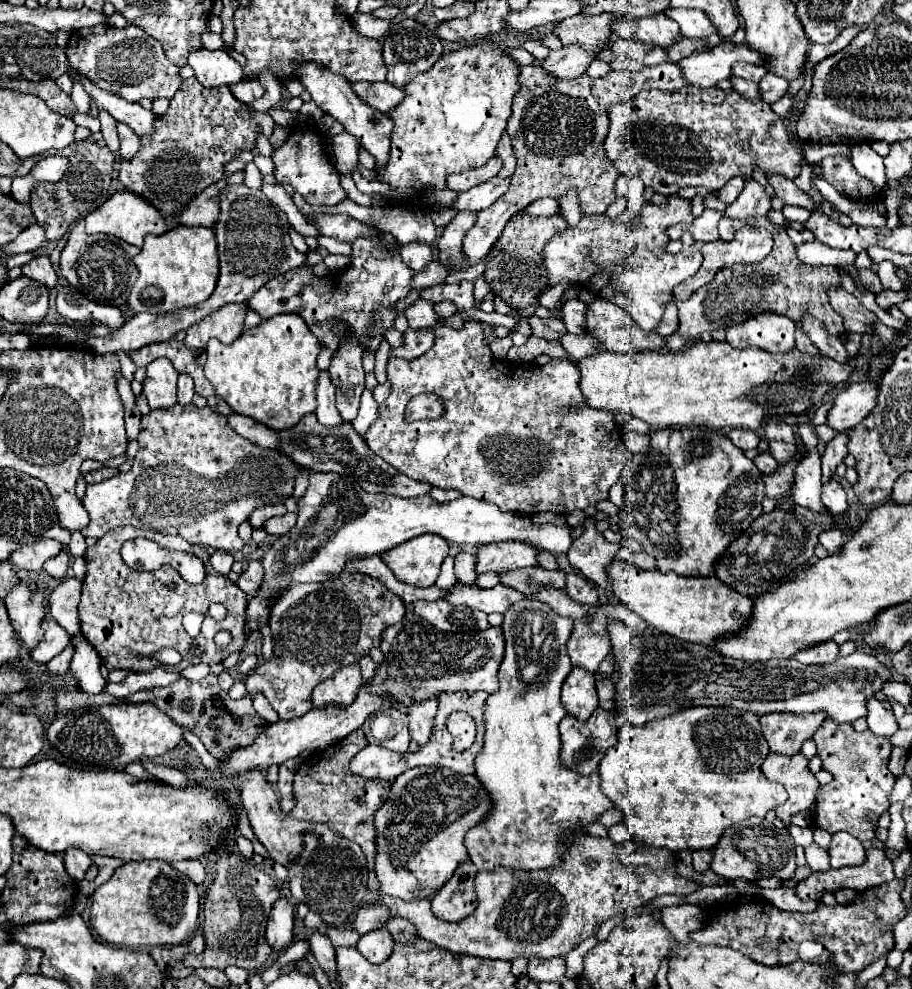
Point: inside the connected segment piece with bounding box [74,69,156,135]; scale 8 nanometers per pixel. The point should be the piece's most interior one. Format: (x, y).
(134, 115)

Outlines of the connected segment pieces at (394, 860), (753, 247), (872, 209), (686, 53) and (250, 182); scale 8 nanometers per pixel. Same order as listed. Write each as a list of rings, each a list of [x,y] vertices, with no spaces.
[[[414,767],[396,777],[390,785],[388,799],[374,811],[376,825],[376,877],[380,891],[404,901],[432,899],[452,877],[456,867],[468,859],[464,835],[488,813],[488,793],[474,775],[456,775],[444,767]]]
[[[742,227],[742,229],[738,229],[738,233],[734,235],[732,241],[718,239],[714,243],[704,243],[704,247],[702,247],[704,263],[702,263],[702,267],[698,269],[698,273],[694,277],[690,277],[684,283],[680,283],[680,285],[674,287],[676,301],[690,299],[700,287],[708,285],[720,269],[730,267],[730,265],[736,265],[736,263],[760,263],[770,251],[772,251],[772,233],[766,231],[766,229],[758,229],[758,227]]]
[[[822,179],[822,185],[816,185],[818,191],[824,195],[828,203],[832,203],[840,213],[846,213],[854,223],[858,225],[886,225],[886,209],[880,201],[854,201],[844,199],[826,179]]]
[[[714,33],[712,37],[706,37],[706,39],[688,39],[684,37],[680,43],[676,43],[676,47],[672,47],[672,51],[666,51],[668,53],[668,61],[680,61],[684,57],[690,57],[692,53],[696,51],[708,51],[710,47],[714,49],[716,45],[720,45],[720,37]]]
[[[248,163],[244,167],[244,171],[246,171],[246,185],[250,189],[260,189],[262,187],[262,173],[258,171],[258,167],[254,163]]]

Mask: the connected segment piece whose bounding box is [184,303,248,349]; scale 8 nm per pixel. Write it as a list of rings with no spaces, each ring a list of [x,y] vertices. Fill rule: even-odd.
[[[230,303],[214,311],[212,315],[204,317],[200,323],[192,325],[186,331],[184,345],[190,349],[204,349],[208,339],[216,337],[224,345],[230,345],[240,337],[244,331],[244,315],[246,315],[244,303]]]

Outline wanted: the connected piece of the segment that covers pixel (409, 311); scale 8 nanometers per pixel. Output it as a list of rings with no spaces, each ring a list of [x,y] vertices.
[[[416,299],[412,305],[406,307],[404,311],[408,325],[412,329],[424,329],[424,327],[434,327],[436,325],[436,313],[434,313],[434,303],[426,299]]]

